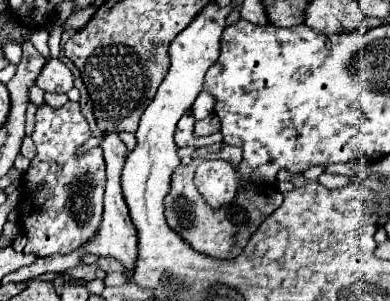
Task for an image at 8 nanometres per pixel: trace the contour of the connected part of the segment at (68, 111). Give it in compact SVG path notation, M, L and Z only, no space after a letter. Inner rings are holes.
M67 102L63 108L53 110L43 104L35 114L33 142L37 146L35 160L25 174L23 182L23 232L29 242L25 254L49 257L55 252L67 254L83 246L99 228L103 214L103 192L105 192L105 160L101 148L89 150L77 158L77 148L91 136L89 124L81 114L79 102ZM45 182L41 190L35 184Z

